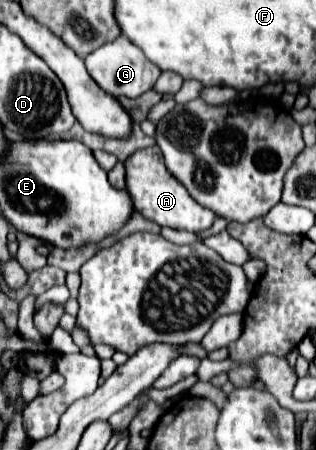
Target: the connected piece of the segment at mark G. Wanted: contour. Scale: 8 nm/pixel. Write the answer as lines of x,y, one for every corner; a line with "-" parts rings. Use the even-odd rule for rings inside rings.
123,34
117,40
103,44
95,52
91,52
85,58
85,66
87,66
87,72
91,74
91,78
99,84
99,88
103,88
105,92
109,92
115,98
117,96
127,96
127,98
141,96
143,92
153,88
153,84
157,82
157,78
161,74
161,70
143,56
141,48
131,44

